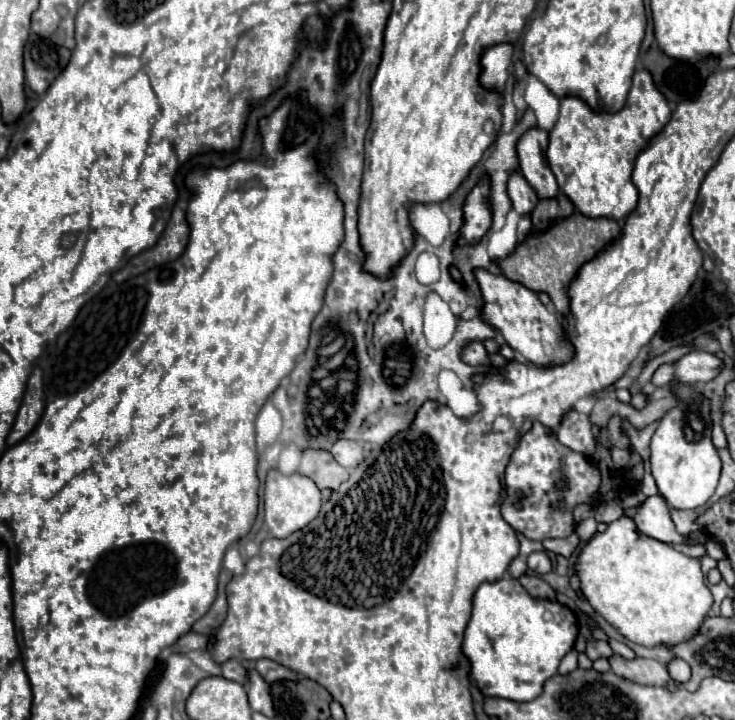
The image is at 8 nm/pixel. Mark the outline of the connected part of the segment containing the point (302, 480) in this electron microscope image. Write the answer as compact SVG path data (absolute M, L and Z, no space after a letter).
M269 470L265 482L265 524L275 538L287 538L291 532L305 528L321 508L321 492L315 482L303 474L281 474L279 470Z

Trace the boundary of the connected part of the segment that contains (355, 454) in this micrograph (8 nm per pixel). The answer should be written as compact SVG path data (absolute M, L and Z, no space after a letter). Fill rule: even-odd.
M337 440L331 446L329 452L345 468L355 468L363 460L363 446L361 446L361 442L353 442L353 440Z

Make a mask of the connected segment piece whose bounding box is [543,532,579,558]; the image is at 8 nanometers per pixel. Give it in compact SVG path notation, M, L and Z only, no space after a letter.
M575 532L571 536L567 536L567 538L551 538L551 540L543 542L545 550L555 552L555 554L563 554L565 558L571 556L571 552L577 548L577 544L579 544L579 538L577 538Z

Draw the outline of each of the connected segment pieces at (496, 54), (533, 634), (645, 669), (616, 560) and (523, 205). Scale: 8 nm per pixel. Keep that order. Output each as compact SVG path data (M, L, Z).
M499 44L499 46L487 48L487 52L483 52L483 72L481 72L479 80L485 88L495 88L499 92L505 90L511 54L513 54L511 44Z
M509 576L489 584L483 582L473 596L473 614L465 630L463 654L471 662L471 676L477 680L481 692L485 696L497 696L505 700L533 700L539 696L543 682L557 674L561 658L573 650L579 634L576 616L567 606L551 600L535 600L531 598L519 580L511 580Z
M613 656L613 658L609 658L609 662L611 662L611 670L617 676L631 680L635 684L641 684L641 686L665 686L671 678L667 668L655 660L635 658L629 662L621 656Z
M625 514L619 520L611 522L605 532L595 532L589 538L589 542L585 542L573 570L579 576L581 592L587 598L587 602L593 606L593 610L601 614L625 638L643 646L677 644L687 640L707 618L707 612L713 604L713 596L705 586L705 580L701 578L699 562L687 558L685 554L677 552L673 546L665 542L641 534L635 528L633 518Z
M513 172L509 176L509 182L507 182L507 192L509 192L509 198L513 202L513 208L523 216L527 212L533 210L533 206L537 204L537 192L531 188L531 184L521 176L521 172Z

